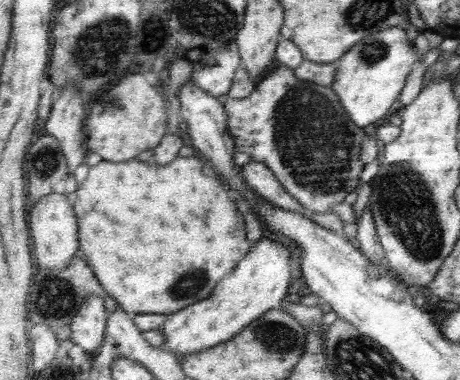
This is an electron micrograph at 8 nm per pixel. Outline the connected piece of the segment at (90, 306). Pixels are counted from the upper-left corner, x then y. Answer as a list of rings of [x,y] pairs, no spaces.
[[[90,295],[71,325],[71,340],[87,353],[98,355],[107,337],[110,311],[100,295]]]

